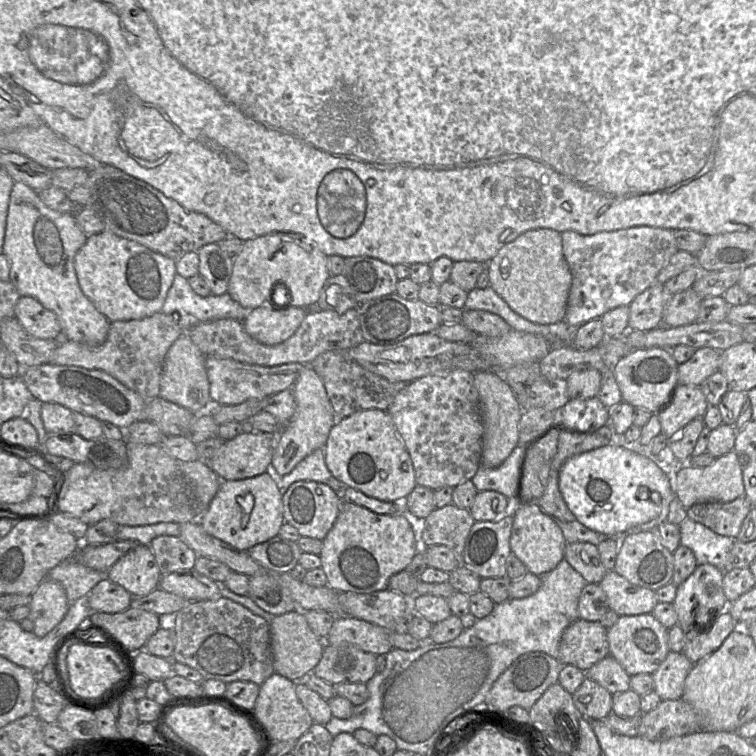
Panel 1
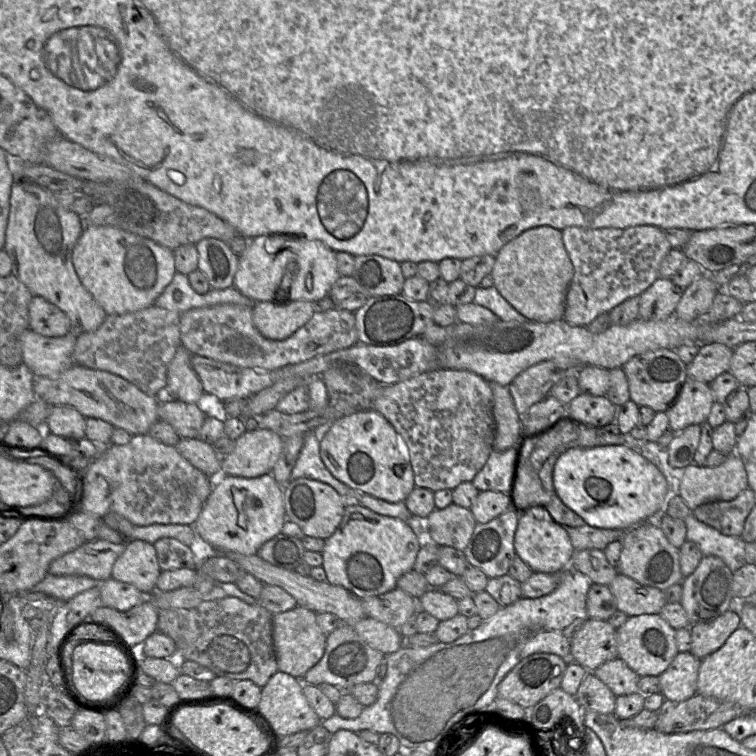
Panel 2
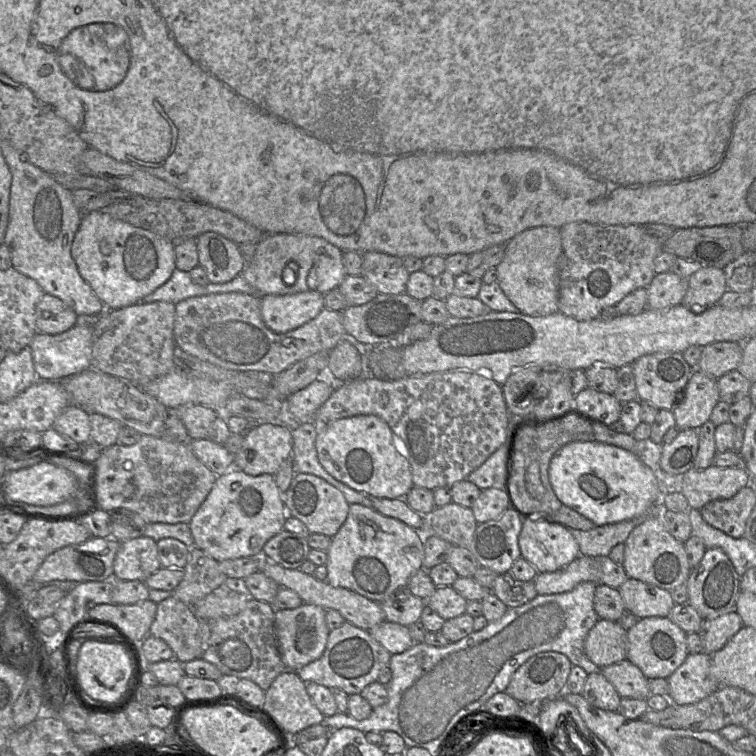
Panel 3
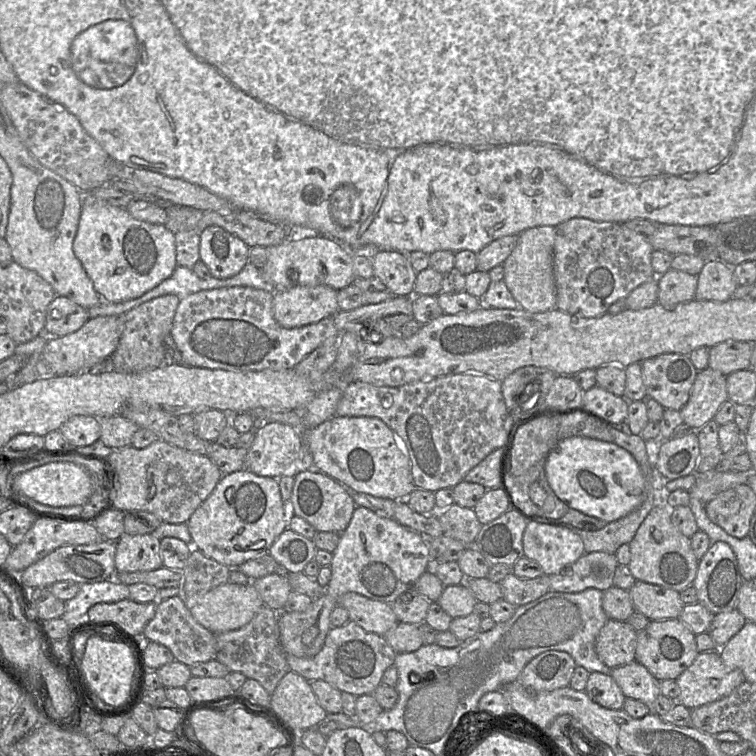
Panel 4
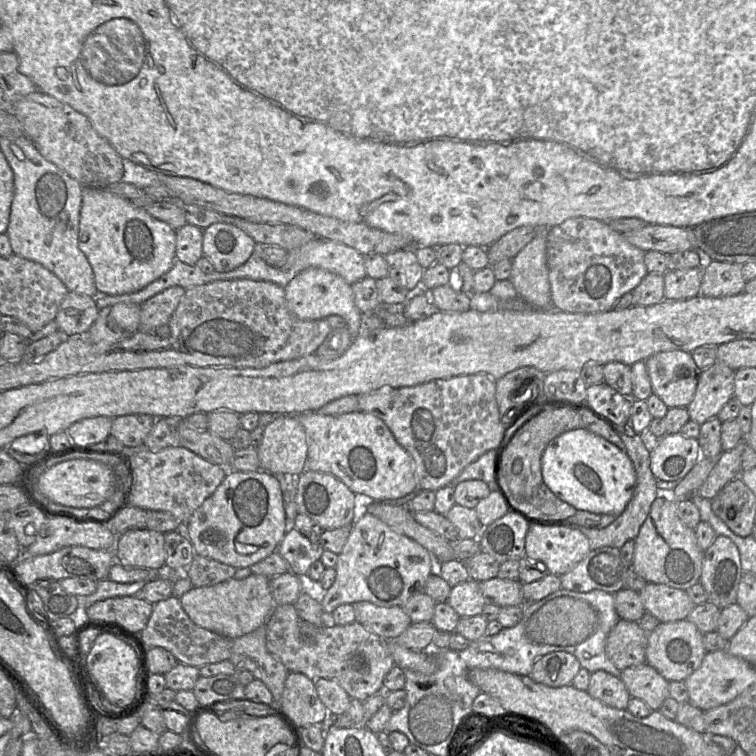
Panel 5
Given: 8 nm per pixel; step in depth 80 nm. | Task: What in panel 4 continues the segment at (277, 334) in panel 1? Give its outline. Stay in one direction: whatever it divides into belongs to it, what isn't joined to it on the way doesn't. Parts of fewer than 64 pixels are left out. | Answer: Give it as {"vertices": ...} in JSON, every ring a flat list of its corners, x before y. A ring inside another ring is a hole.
{"vertices":[[327,285,274,290,273,316,286,329,317,323,339,311,337,290]]}

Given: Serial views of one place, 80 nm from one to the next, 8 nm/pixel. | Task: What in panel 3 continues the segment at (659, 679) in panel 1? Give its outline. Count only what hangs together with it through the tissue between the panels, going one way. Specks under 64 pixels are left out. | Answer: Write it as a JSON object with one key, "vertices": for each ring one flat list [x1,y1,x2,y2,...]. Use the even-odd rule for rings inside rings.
{"vertices":[[689,653,667,678,670,702,675,705,693,704,714,693,719,685,711,678,710,664,711,655]]}

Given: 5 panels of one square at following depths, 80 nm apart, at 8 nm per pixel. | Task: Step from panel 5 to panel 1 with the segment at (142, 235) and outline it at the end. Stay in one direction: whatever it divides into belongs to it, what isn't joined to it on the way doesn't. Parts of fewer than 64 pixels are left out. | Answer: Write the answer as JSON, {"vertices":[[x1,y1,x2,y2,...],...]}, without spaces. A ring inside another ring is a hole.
{"vertices":[[105,230,87,236,85,244,74,257,74,269,82,292,110,323,139,320,160,312,176,275,175,263,169,257]]}

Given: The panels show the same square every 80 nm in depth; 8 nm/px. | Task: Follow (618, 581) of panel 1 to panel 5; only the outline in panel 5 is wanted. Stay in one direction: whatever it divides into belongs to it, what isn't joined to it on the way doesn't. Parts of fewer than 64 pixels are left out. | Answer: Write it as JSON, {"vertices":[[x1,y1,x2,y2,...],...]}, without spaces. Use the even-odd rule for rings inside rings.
{"vertices":[[647,583,638,593,645,612,663,623,686,619,695,606,685,590,666,584]]}

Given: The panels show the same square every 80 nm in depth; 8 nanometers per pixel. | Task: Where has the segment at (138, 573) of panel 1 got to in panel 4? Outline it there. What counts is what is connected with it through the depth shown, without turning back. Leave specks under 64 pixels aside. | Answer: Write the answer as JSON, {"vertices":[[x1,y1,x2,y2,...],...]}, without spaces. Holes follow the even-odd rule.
{"vertices":[[151,533,123,534,116,541,117,572,151,571,163,567,160,541]]}

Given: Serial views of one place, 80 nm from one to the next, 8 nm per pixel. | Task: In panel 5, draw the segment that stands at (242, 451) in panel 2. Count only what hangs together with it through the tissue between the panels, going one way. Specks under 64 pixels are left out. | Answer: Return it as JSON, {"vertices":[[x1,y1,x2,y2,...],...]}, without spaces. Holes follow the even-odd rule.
{"vertices":[[281,415,265,426,261,444,257,447,260,470,272,475,299,476,306,468,308,455,306,433,295,415]]}

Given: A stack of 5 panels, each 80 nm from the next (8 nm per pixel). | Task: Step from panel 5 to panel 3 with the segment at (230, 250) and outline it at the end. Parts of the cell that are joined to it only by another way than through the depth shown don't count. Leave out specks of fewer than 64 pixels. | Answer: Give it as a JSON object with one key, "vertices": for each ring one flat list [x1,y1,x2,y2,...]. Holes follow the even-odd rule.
{"vertices":[[206,232,196,238,198,261,210,283,226,283,237,277,246,263,239,245,216,232]]}

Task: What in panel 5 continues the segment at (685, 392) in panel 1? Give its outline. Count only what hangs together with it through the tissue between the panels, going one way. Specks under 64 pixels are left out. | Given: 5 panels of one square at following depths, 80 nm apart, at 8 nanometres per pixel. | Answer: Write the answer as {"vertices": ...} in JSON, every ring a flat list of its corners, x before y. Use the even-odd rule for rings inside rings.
{"vertices":[[717,361,701,370,694,397,687,406,690,420,702,425,717,417,721,408,733,398,734,375,733,369]]}

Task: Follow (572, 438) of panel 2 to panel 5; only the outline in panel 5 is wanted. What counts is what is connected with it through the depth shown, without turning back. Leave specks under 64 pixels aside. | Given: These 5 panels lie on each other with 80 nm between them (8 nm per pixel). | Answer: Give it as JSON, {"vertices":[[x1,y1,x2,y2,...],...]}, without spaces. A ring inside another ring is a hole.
{"vertices":[[562,408,546,409,535,413,515,433,502,456,501,471,508,486,511,502,515,507,531,516,560,520,576,513,576,508,553,494,544,483,541,473,541,457,548,443,562,433,575,429,588,430,617,446,617,432,614,427,587,410]]}

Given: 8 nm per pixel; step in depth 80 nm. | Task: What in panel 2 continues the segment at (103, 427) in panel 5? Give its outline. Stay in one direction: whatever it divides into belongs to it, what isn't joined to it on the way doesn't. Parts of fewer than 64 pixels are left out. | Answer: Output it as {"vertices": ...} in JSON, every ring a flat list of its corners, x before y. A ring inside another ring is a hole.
{"vertices":[[54,405,51,407,44,432,67,438,86,438,86,418,75,408,66,405]]}

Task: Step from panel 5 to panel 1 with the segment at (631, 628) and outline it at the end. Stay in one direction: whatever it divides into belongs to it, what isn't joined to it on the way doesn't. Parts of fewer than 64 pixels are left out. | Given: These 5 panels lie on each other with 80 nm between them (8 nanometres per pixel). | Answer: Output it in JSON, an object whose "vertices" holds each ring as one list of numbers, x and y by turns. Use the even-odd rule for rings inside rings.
{"vertices":[[577,619,562,633,558,660,586,672,609,655,607,629,599,621]]}

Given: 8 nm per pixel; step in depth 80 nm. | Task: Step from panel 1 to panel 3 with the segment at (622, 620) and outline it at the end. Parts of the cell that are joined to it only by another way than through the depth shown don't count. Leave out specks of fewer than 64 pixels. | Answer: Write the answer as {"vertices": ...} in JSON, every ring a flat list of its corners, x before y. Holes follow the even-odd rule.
{"vertices":[[646,617,627,630,627,660,637,666,648,679,667,679,688,655,686,632,668,617]]}

